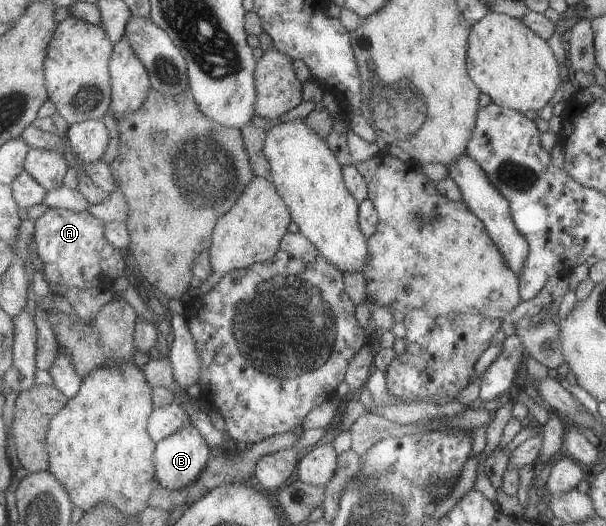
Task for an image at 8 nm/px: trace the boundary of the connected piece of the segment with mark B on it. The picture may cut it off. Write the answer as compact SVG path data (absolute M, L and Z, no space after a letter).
M194 424L186 425L178 433L157 443L155 478L159 483L171 491L183 491L187 486L194 485L199 477L207 469L213 456L212 448L204 435Z

